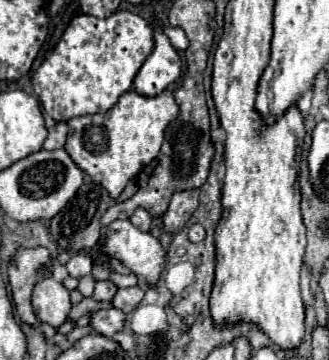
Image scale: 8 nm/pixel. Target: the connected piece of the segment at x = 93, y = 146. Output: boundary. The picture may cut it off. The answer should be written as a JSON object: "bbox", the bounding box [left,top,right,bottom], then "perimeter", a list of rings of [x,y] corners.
{"bbox":[66,90,178,198],"perimeter":[[[130,90],[122,94],[118,104],[108,112],[70,118],[66,152],[94,182],[102,184],[112,198],[118,198],[124,186],[158,156],[166,128],[178,118],[178,112],[172,90],[164,90],[154,98]]]}

